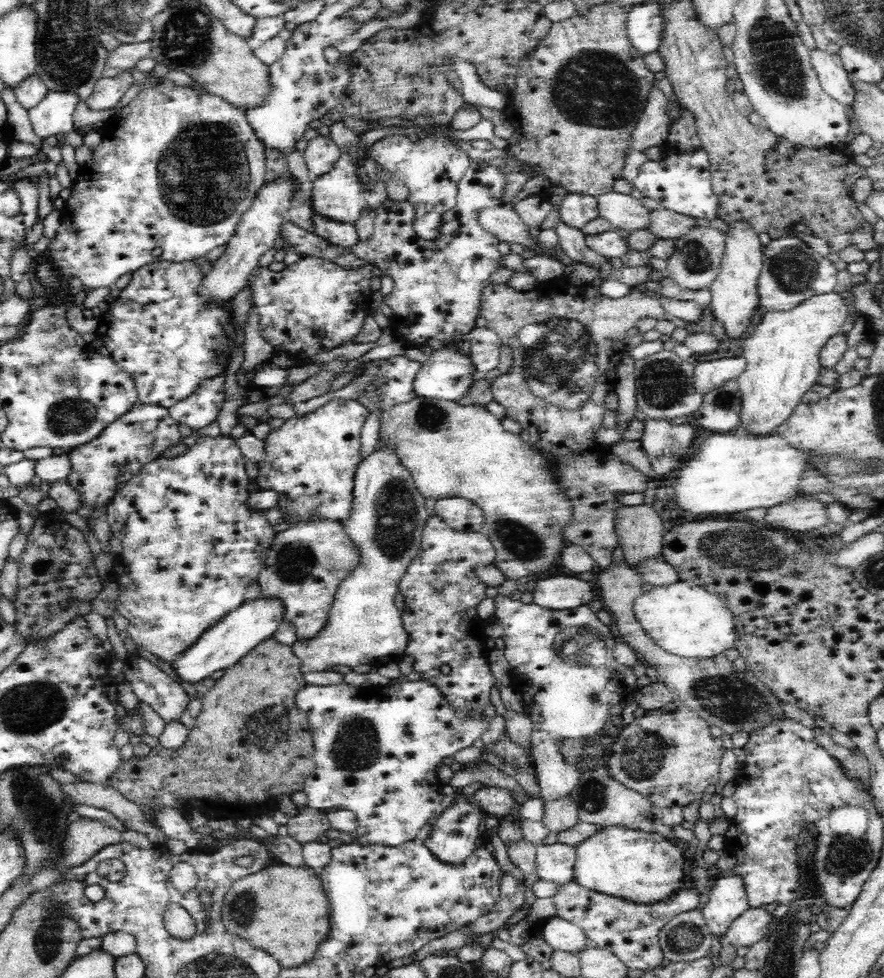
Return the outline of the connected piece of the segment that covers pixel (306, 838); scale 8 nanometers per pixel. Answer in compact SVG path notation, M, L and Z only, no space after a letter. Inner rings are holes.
M308 806L300 807L298 814L287 820L288 835L300 844L317 841L330 829L327 813Z

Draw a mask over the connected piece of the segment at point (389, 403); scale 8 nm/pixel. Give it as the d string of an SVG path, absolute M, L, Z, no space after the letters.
M406 355L392 356L384 359L378 378L382 378L384 386L376 396L376 388L370 384L366 394L358 401L372 412L376 407L390 409L394 404L404 404L417 397L414 391L414 378L420 370L421 364L411 360Z

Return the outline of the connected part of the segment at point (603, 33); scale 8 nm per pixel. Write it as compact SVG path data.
M604 3L602 5L594 6L586 14L582 16L572 16L564 22L553 23L548 36L542 40L540 45L535 48L529 55L522 58L517 77L515 80L516 88L509 94L510 105L508 108L507 117L513 124L513 135L509 138L510 148L507 151L513 152L515 158L521 162L521 164L535 164L536 169L526 169L524 165L512 161L511 158L503 159L501 163L504 163L512 168L514 171L522 171L526 175L530 175L530 178L538 174L544 174L553 185L560 185L566 188L570 194L580 193L590 196L598 197L600 194L606 194L612 192L612 186L616 180L620 180L622 177L622 170L624 170L624 162L628 154L628 146L632 142L632 132L636 128L636 124L640 122L639 118L644 113L646 108L646 102L648 102L648 94L650 94L650 88L656 81L654 79L654 73L648 69L648 66L644 63L642 55L638 53L638 49L630 43L627 32L627 15L630 8L621 8L615 6L615 4Z

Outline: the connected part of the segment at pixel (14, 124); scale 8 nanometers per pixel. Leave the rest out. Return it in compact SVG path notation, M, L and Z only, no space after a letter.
M5 88L1 92L1 98L8 109L8 123L13 139L34 144L38 148L38 155L42 157L41 144L43 140L36 136L30 122L30 117L28 117L28 111L18 103L15 90Z

